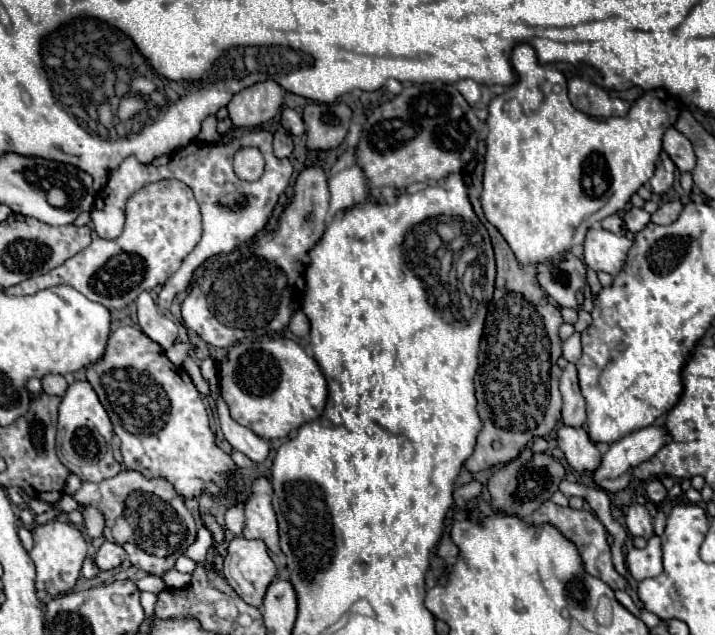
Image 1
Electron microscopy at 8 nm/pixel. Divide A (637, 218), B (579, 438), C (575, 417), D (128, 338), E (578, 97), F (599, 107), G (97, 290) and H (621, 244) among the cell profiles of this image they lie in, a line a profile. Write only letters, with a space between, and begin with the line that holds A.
A
B
C
D
E F
G
H

